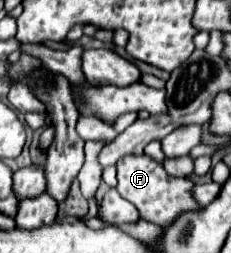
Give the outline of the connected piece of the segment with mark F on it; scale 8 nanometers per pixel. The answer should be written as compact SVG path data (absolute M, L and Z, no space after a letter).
M146 155L140 157L124 157L118 161L118 185L116 191L128 199L140 211L140 217L156 223L156 225L170 225L180 213L184 211L198 211L200 205L192 199L192 181L172 177L164 171L162 165L148 159Z

